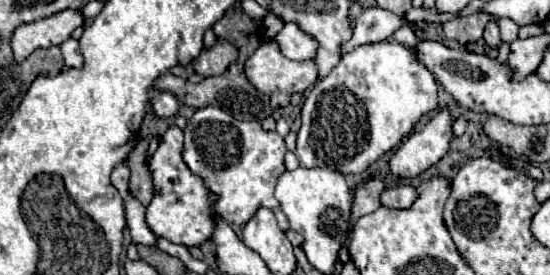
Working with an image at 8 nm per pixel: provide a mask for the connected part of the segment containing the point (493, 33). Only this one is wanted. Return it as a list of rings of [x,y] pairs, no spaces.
[[[489,20],[487,26],[485,26],[485,32],[483,32],[483,38],[489,46],[499,46],[501,44],[501,38],[499,38],[499,28],[495,24],[495,20]]]

